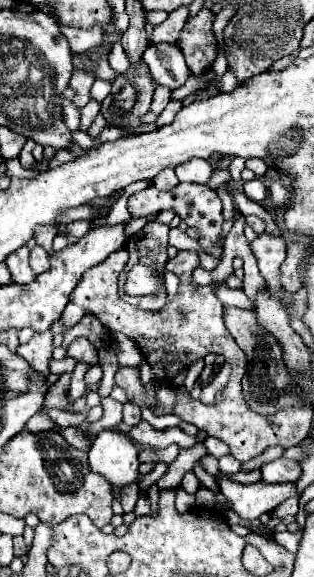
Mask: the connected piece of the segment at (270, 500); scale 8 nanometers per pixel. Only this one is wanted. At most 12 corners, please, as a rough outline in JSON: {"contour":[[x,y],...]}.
{"contour":[[222,480],[220,491],[242,519],[274,511],[296,485]]}

